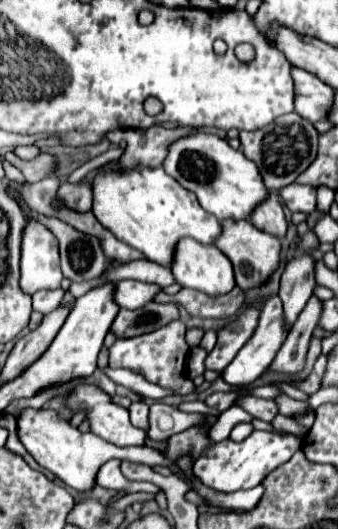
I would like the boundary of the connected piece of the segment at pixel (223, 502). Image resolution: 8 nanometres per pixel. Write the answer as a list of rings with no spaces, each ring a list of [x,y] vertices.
[[[194,478],[192,486],[198,490],[200,496],[204,496],[208,500],[210,506],[218,506],[218,508],[244,508],[244,510],[252,510],[258,500],[264,494],[264,486],[258,484],[256,488],[250,490],[238,490],[232,494],[222,494],[222,492],[214,492],[210,488],[206,488],[198,478]]]

